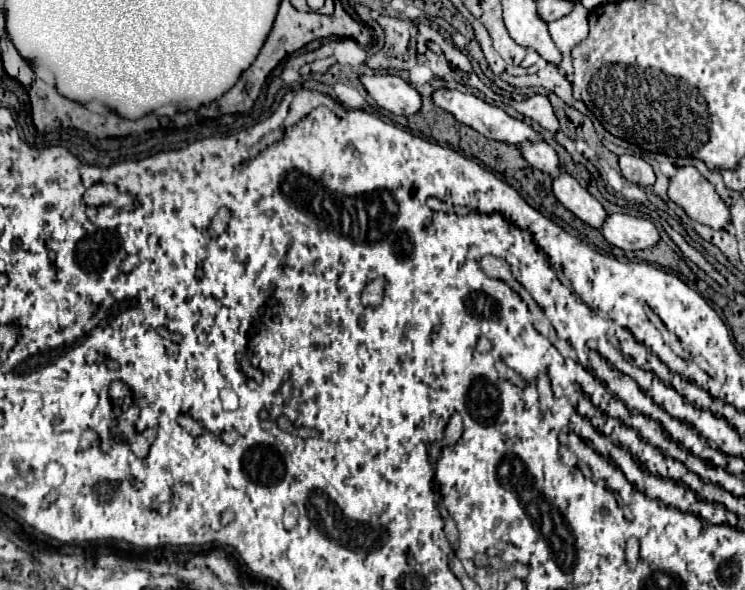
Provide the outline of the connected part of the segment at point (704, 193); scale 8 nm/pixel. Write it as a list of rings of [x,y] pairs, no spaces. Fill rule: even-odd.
[[[693,166],[677,170],[671,178],[667,194],[695,222],[701,222],[713,230],[723,230],[729,222],[729,208]]]

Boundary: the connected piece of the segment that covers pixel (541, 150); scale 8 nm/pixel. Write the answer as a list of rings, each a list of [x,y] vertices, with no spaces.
[[[531,140],[519,144],[519,152],[521,156],[535,168],[539,168],[541,172],[549,174],[551,178],[559,176],[559,160],[555,150],[545,142],[545,140],[537,140],[531,144]]]

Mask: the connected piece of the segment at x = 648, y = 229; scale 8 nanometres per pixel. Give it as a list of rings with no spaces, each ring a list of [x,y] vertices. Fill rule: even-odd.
[[[609,214],[601,226],[601,234],[621,250],[643,250],[659,242],[659,232],[649,220],[629,214]]]

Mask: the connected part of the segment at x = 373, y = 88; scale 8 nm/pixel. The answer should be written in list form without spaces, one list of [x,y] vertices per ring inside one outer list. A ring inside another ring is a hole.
[[[373,74],[373,76],[359,76],[363,88],[369,96],[387,112],[411,116],[419,112],[421,98],[417,90],[399,76],[391,74]]]

